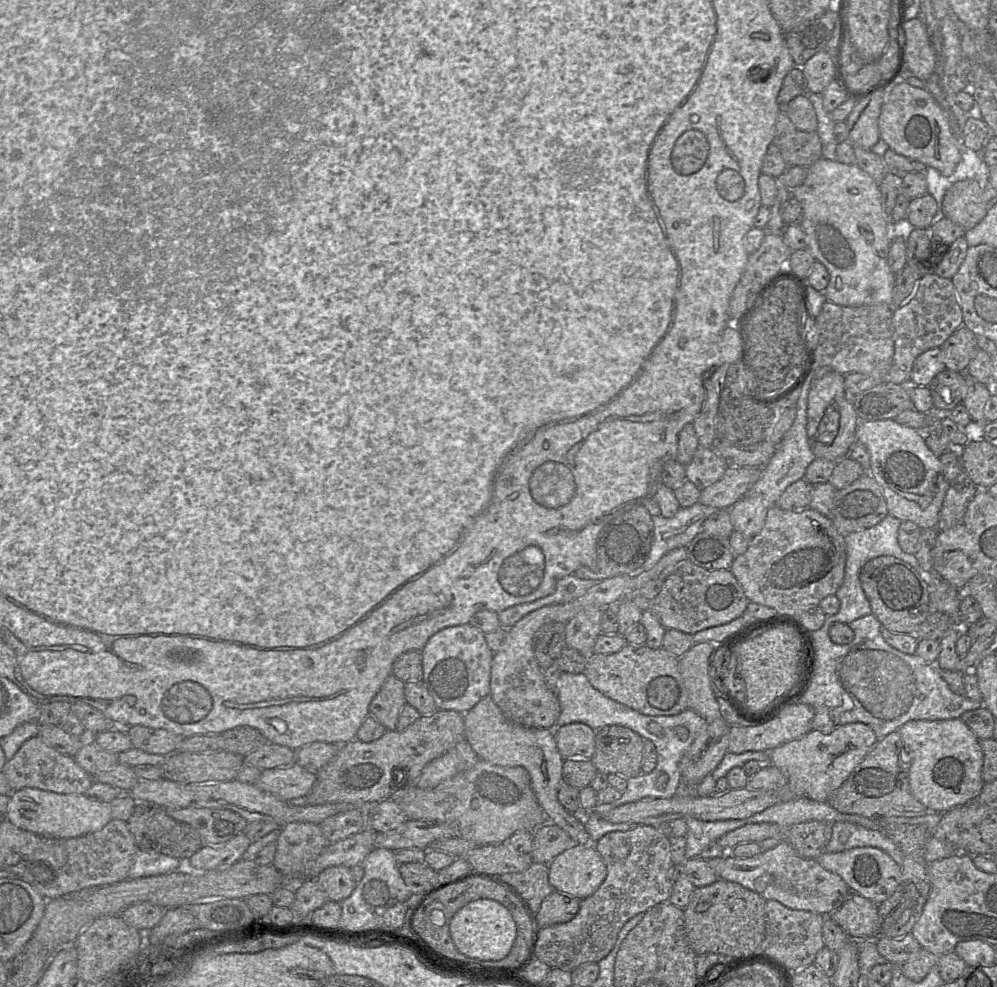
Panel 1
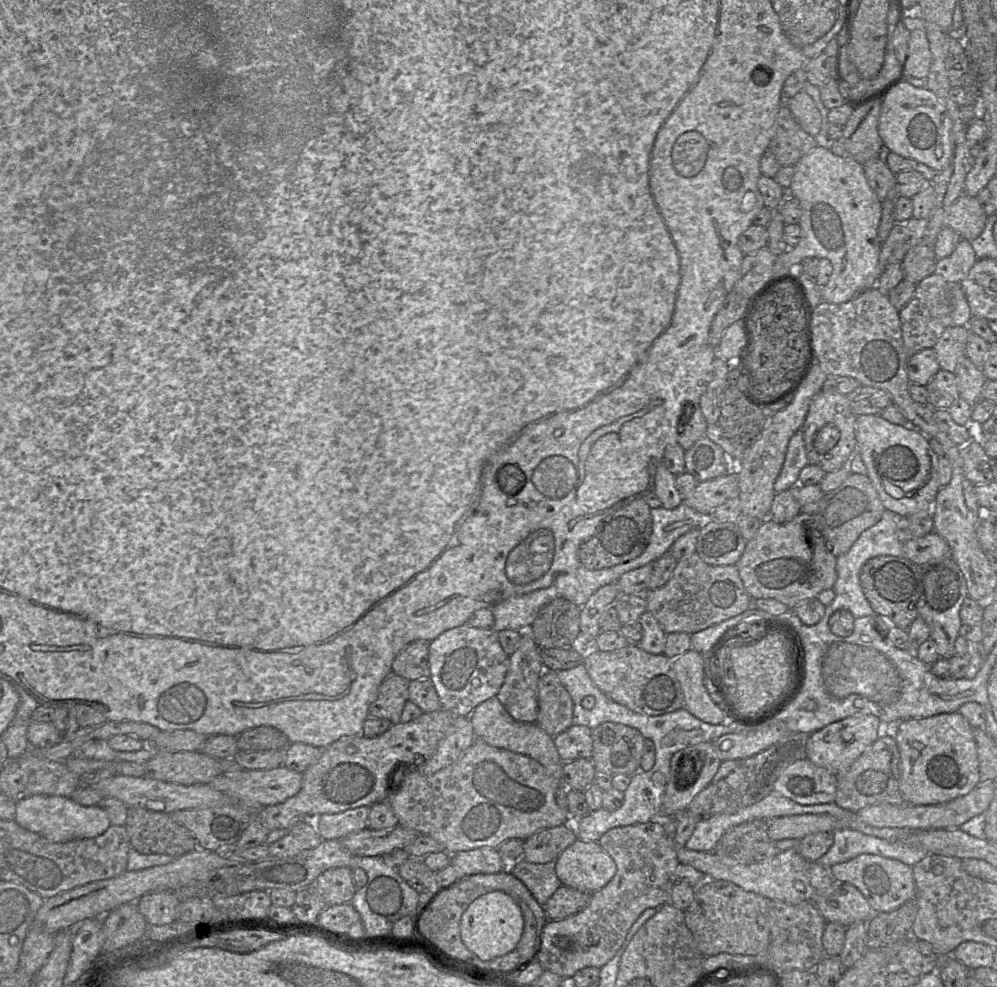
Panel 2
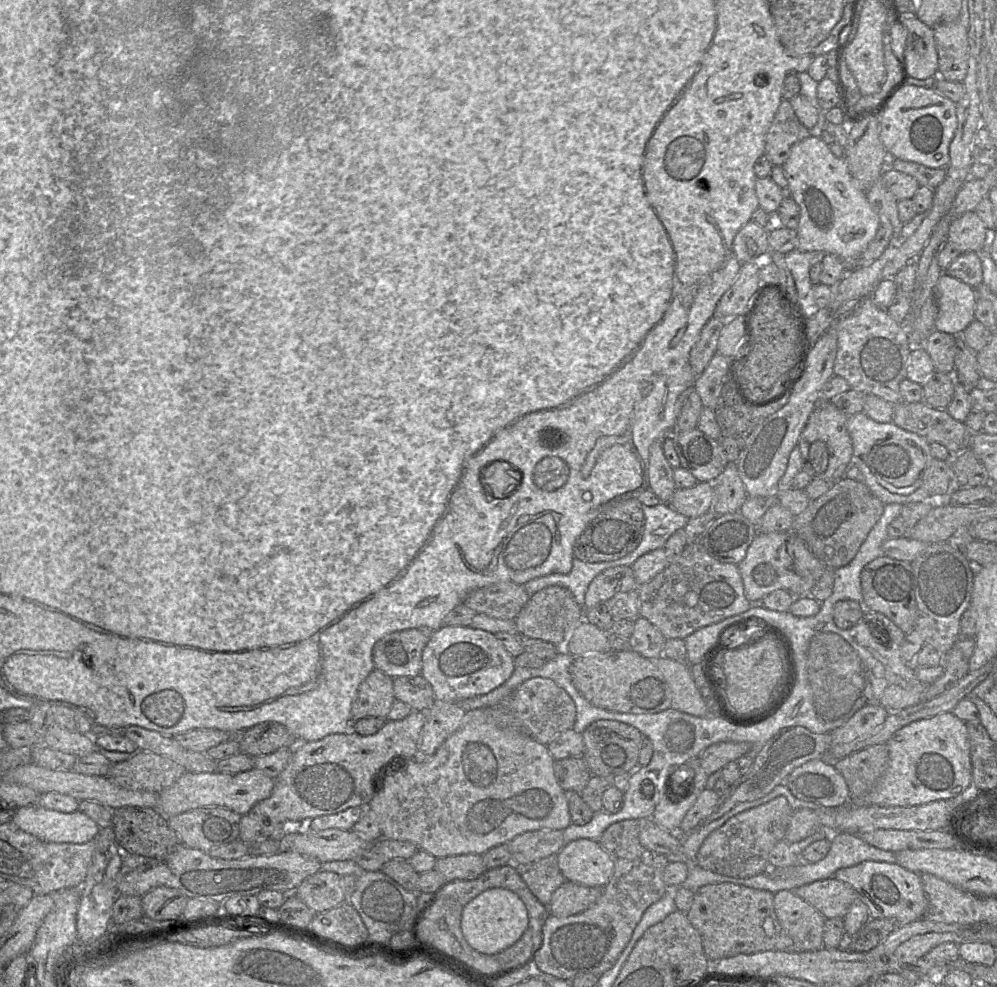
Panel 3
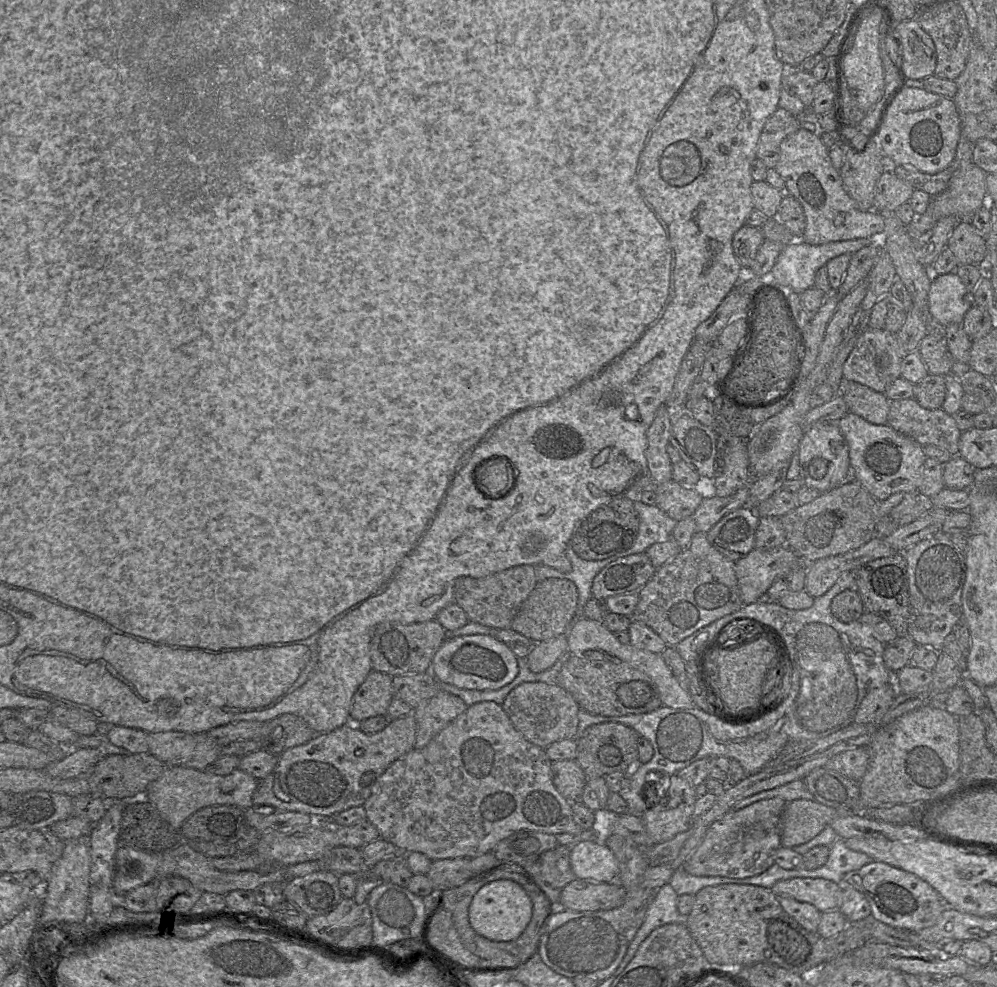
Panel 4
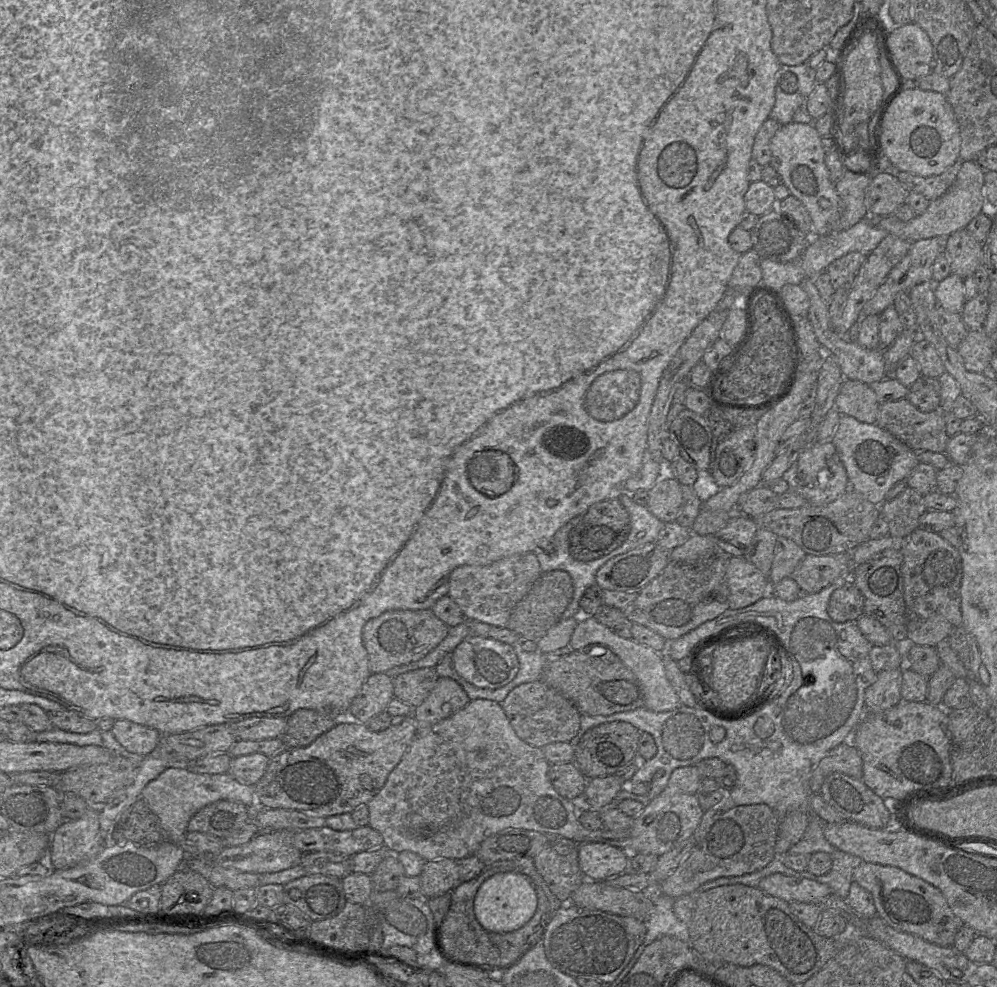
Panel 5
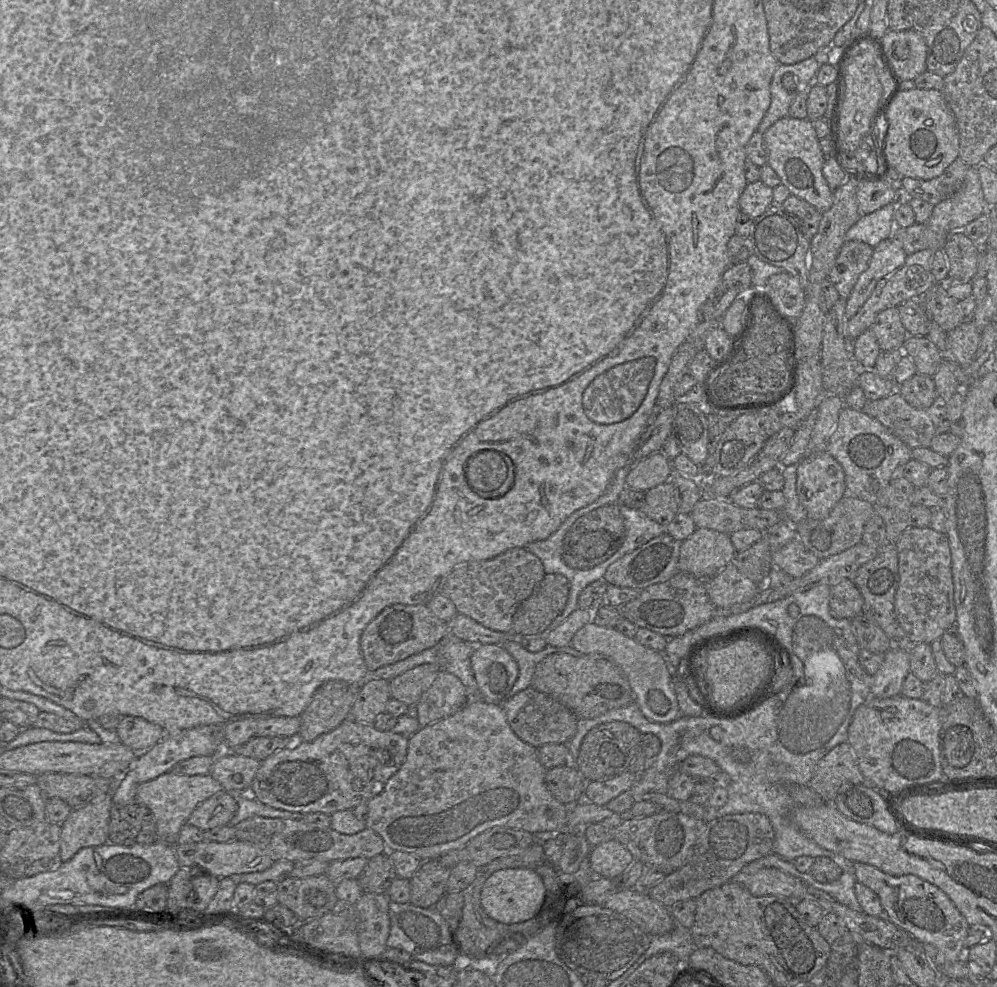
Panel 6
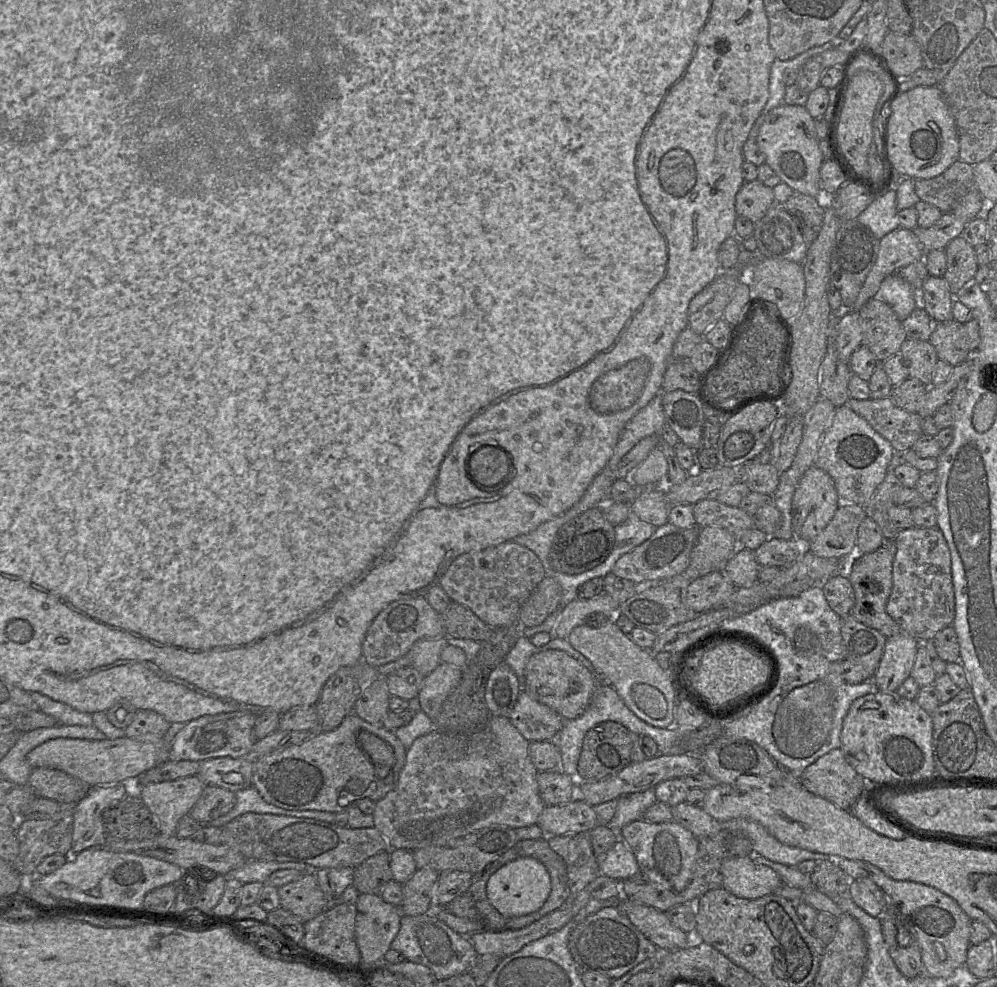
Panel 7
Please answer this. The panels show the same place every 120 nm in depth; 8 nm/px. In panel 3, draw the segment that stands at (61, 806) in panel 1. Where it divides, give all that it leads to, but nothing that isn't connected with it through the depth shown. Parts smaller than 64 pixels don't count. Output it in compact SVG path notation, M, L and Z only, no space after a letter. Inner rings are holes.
M37 805L16 808L12 822L43 841L55 843L86 843L100 830L93 819L78 810L64 813Z

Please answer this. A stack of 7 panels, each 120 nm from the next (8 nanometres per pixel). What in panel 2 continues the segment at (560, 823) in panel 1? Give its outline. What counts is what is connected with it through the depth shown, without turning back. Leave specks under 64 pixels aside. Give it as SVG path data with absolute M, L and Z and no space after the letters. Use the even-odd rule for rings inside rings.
M496 696L479 704L469 716L469 720L476 738L493 747L523 754L539 762L557 780L557 803L566 808L565 792L568 788L563 784L562 779L562 764L564 762L555 747L553 737L536 723L524 723L513 719Z

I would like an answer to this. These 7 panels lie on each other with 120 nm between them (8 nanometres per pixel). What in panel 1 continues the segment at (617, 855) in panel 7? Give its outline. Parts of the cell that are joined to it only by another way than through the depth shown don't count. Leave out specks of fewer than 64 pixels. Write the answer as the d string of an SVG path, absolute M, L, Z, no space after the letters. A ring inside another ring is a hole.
M573 844L556 856L548 867L548 880L553 889L578 899L591 896L607 875L594 844Z

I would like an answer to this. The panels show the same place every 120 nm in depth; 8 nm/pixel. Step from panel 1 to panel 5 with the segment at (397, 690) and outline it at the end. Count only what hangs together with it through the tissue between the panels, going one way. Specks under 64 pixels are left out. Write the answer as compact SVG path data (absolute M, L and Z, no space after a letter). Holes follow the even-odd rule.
M371 673L353 699L348 717L359 723L366 723L372 717L386 711L393 697L393 678L386 673Z

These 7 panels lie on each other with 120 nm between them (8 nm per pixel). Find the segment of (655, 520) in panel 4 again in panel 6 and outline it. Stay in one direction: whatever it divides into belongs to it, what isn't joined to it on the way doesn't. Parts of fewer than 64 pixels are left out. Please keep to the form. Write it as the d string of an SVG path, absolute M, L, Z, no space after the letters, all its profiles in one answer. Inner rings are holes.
M619 504L625 521L626 538L621 547L613 554L614 562L626 553L647 543L665 532L665 527L655 522L640 509Z

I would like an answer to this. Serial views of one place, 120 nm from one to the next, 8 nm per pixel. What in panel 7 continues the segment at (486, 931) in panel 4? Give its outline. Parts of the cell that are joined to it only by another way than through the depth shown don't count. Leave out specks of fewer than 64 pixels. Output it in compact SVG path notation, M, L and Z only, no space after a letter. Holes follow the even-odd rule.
M532 857L517 858L498 869L487 882L486 894L491 905L506 918L520 917L539 910L551 891L550 874Z

